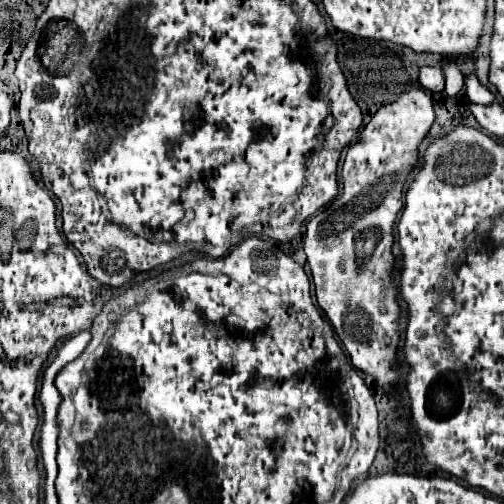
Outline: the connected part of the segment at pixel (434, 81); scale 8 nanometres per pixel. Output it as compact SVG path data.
M431 66L421 68L419 82L421 82L421 86L423 86L425 90L429 90L429 92L443 92L443 84L445 84L445 80L443 80L443 70L437 68L437 66L435 66L435 68L431 68Z

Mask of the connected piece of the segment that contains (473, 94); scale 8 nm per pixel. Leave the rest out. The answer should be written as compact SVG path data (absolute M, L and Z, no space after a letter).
M475 74L465 78L465 86L467 86L467 98L471 104L479 104L479 106L487 106L491 102L495 102L495 96L475 78Z

